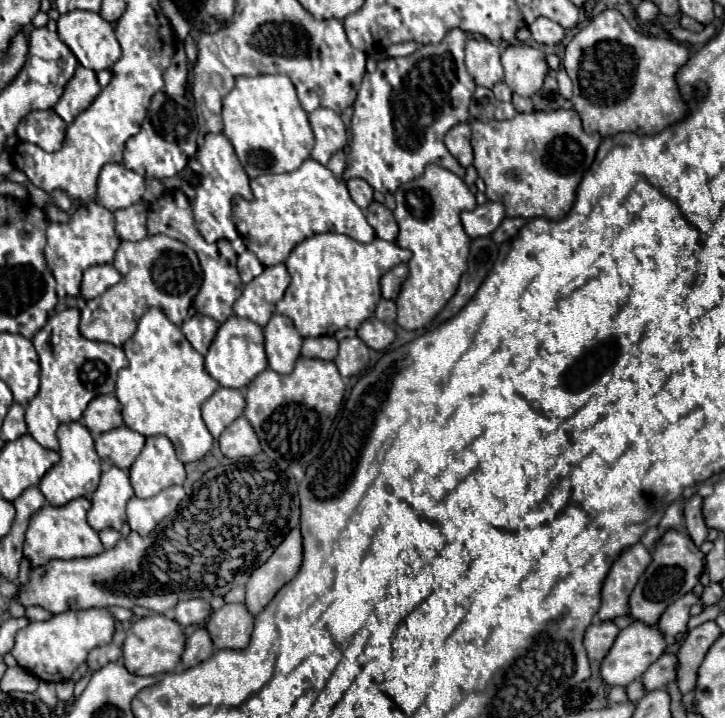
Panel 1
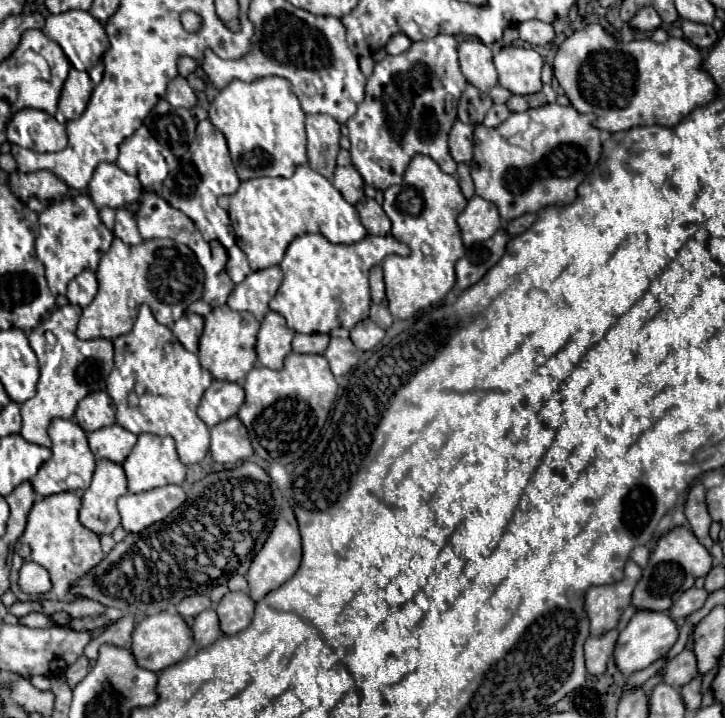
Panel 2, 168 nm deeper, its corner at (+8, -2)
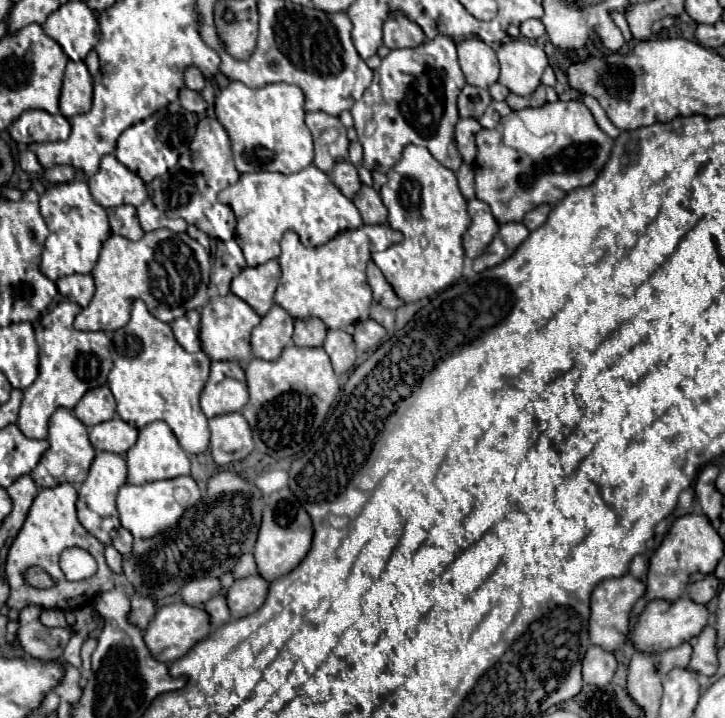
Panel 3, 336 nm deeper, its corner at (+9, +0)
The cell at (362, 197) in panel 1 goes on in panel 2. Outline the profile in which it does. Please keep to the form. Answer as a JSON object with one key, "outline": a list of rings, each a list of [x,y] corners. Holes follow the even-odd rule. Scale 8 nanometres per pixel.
{"outline":[[[350,165],[350,167],[336,167],[332,185],[348,199],[348,203],[356,203],[360,197],[364,197],[364,179],[360,173]]]}

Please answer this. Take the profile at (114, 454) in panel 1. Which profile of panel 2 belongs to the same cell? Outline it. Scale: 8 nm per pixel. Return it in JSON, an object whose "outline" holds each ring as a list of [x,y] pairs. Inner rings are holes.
{"outline":[[[116,423],[88,433],[88,443],[96,459],[110,459],[114,463],[122,463],[132,451],[136,435]]]}

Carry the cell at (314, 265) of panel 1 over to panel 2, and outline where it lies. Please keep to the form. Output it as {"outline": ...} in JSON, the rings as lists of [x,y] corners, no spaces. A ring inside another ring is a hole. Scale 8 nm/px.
{"outline":[[[300,235],[288,245],[280,263],[284,281],[270,301],[270,309],[284,315],[288,327],[296,333],[330,333],[338,327],[352,329],[370,311],[368,271],[390,253],[408,255],[410,249],[392,235],[366,235],[352,245],[328,243],[324,235]]]}

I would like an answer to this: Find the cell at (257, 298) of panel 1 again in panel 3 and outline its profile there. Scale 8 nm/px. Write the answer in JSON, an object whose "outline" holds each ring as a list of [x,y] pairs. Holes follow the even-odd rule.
{"outline":[[[267,261],[257,267],[245,267],[231,283],[231,293],[249,303],[259,317],[263,317],[273,305],[273,293],[281,277],[279,263]]]}

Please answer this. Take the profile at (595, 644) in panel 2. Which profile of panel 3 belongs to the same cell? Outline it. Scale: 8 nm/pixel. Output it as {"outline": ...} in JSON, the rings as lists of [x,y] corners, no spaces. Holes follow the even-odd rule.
{"outline":[[[591,645],[583,657],[583,681],[591,685],[607,685],[613,679],[617,661],[613,653]]]}

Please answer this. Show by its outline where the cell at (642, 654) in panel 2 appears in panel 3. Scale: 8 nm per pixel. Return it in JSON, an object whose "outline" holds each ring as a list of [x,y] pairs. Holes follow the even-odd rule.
{"outline":[[[655,599],[655,601],[649,601],[647,607],[643,609],[643,613],[639,615],[639,619],[633,627],[633,633],[631,633],[631,641],[635,645],[635,651],[639,651],[639,653],[647,653],[647,655],[661,653],[661,651],[677,647],[677,645],[689,641],[691,637],[699,635],[707,621],[709,621],[707,607],[697,605],[691,599],[677,599],[673,603]]]}

